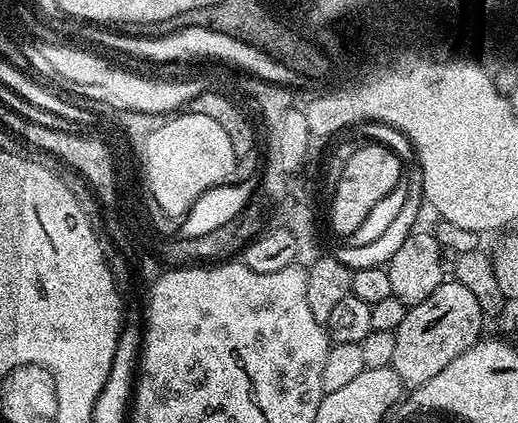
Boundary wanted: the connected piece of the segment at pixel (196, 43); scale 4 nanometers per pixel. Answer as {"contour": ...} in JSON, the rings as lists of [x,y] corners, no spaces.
{"contour":[[[186,28],[177,30],[172,34],[159,34],[156,37],[132,37],[129,34],[114,34],[112,32],[104,32],[100,36],[101,44],[112,50],[118,50],[117,53],[132,55],[134,58],[148,59],[153,62],[180,62],[183,64],[189,63],[188,60],[196,60],[198,58],[214,58],[224,62],[230,62],[236,67],[240,68],[239,71],[247,75],[255,76],[264,81],[277,84],[282,87],[292,88],[294,84],[302,84],[303,77],[298,74],[294,69],[288,68],[287,65],[280,64],[274,57],[268,56],[267,53],[262,52],[258,48],[254,48],[250,44],[245,44],[243,41],[236,40],[235,37],[227,36],[222,32],[213,32],[211,29],[206,28]]]}

